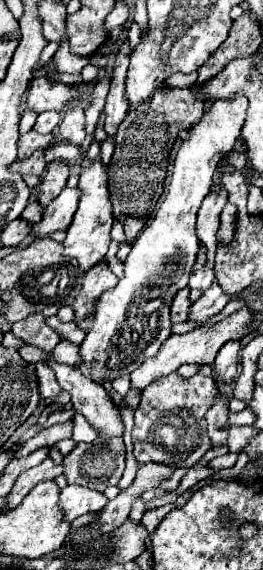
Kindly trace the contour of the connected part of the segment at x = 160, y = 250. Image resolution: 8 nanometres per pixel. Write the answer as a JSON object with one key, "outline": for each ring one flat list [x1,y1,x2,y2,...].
{"outline":[[241,94,213,102,203,118,189,130,189,138,183,140,175,158,175,168,165,200,155,216,147,222,145,230,133,242,125,260,123,278,113,290,101,296,95,314,97,318,93,320,93,326,81,344,83,364,77,368,97,384,105,384,117,376,131,374,147,358,155,356,159,346,171,336,169,306,173,302,173,294,187,288,193,262,197,260,197,210,201,208,203,198,209,194,217,162,233,150,233,144,241,134,245,110,247,98,241,98]]}

